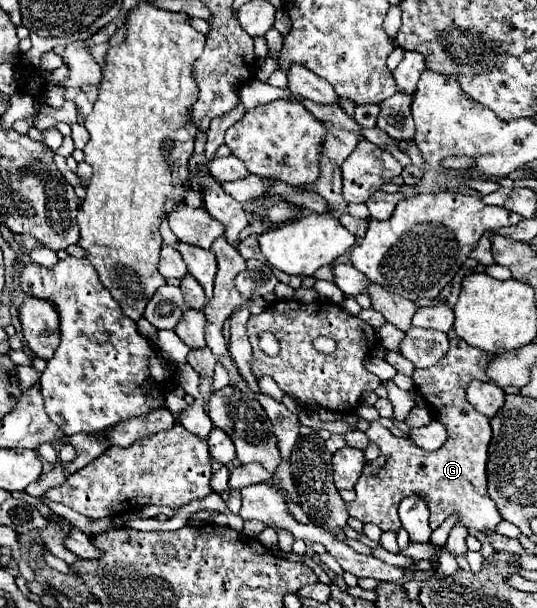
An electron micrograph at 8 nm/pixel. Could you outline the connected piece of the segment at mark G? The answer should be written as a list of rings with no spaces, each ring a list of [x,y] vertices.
[[[462,339],[450,341],[448,355],[430,369],[414,371],[414,385],[418,393],[426,399],[434,417],[448,427],[448,441],[438,451],[422,451],[408,437],[398,439],[388,429],[372,421],[366,429],[372,443],[380,447],[380,457],[366,463],[362,477],[358,479],[354,491],[356,501],[346,503],[350,517],[360,519],[362,523],[374,523],[382,531],[398,531],[402,523],[398,519],[398,505],[404,497],[418,495],[426,501],[430,509],[430,527],[436,529],[450,515],[458,515],[458,525],[466,529],[476,529],[478,533],[496,533],[496,525],[502,521],[502,515],[496,509],[496,503],[488,495],[486,479],[486,461],[488,461],[488,443],[490,443],[490,419],[476,413],[466,401],[466,387],[470,381],[480,379],[488,381],[484,367],[492,359],[492,353],[470,347]]]

